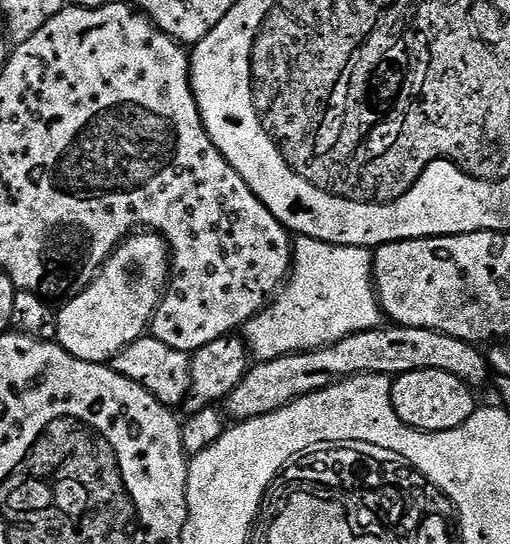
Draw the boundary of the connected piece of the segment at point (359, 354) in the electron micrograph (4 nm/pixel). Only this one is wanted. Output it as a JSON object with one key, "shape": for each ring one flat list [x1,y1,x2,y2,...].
{"shape":[[387,325,373,331,359,331,315,351,297,351,280,359,259,361,245,378,231,390,225,400,225,411,232,420,246,421,287,407,306,395,331,387,352,375,385,375,398,377,410,371,437,369,457,377,472,389,489,379,489,363,478,346,442,335,429,329]]}

